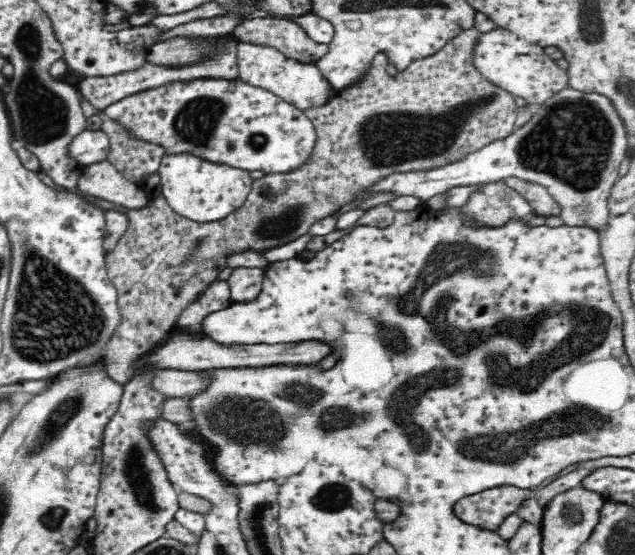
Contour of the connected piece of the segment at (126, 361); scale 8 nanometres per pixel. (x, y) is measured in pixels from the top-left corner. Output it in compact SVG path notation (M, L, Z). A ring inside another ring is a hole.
M465 28L460 31L452 41L446 43L440 51L429 55L428 57L417 59L408 64L402 71L398 71L396 75L389 75L386 72L387 58L384 54L376 54L370 61L369 67L360 77L353 80L351 84L343 87L334 96L332 96L328 103L320 105L320 107L310 107L303 111L303 113L311 119L315 132L317 133L316 147L314 147L314 157L308 166L301 167L299 170L292 171L292 173L267 173L260 179L253 179L251 181L251 190L246 196L244 203L233 211L227 218L220 219L219 222L198 223L191 219L185 218L183 215L177 214L168 204L163 195L151 197L149 204L142 209L126 209L124 217L128 221L126 231L120 235L114 251L107 254L107 274L115 285L118 292L118 303L120 304L120 312L122 312L122 325L108 343L105 349L106 358L106 373L108 377L124 385L128 383L134 375L138 372L137 359L145 352L155 346L162 338L165 338L174 330L178 316L191 301L194 301L200 294L218 277L219 273L225 268L225 259L227 255L232 252L244 252L248 250L262 251L262 249L272 249L284 243L290 243L294 239L298 239L300 235L307 233L308 227L317 219L324 219L329 216L335 209L340 209L342 206L350 204L352 197L358 195L362 189L366 189L369 184L374 183L377 179L385 178L390 174L400 174L404 172L423 172L436 169L460 161L466 154L478 151L481 147L488 145L492 140L502 139L509 133L515 130L514 122L518 113L516 106L516 97L509 94L504 89L494 86L488 80L485 80L477 69L472 65L471 53L474 41L480 35L476 29Z

